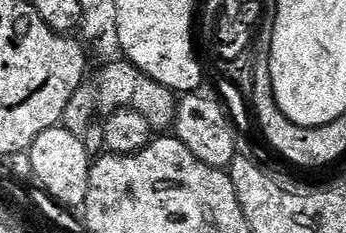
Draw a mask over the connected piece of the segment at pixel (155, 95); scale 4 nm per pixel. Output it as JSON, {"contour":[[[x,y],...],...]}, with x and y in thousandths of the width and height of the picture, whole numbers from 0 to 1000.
{"contour":[[[341,253],[341,262],[306,275],[286,309],[272,309],[249,352],[240,343],[223,361],[214,416],[188,459],[182,515],[199,558],[223,558],[228,549],[225,506],[243,511],[240,519],[257,515],[263,476],[280,464],[327,476],[373,459],[410,489],[439,554],[454,558],[468,545],[486,554],[500,541],[512,446],[514,425],[506,395],[434,335],[370,258]]]}

